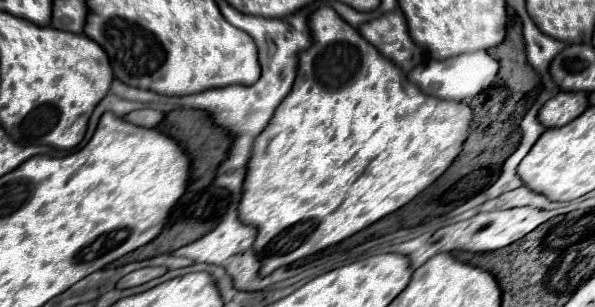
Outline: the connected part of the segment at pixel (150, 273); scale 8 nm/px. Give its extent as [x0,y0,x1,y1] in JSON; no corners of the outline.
[117,267,167,289]

